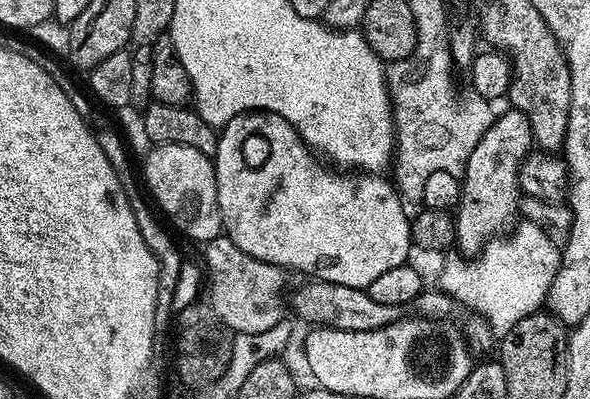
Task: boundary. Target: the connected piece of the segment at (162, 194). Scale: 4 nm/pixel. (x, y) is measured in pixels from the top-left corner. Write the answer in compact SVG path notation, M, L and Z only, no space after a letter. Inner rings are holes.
M159 143L150 149L146 155L144 187L149 198L158 202L157 210L163 216L166 214L188 238L195 239L199 245L208 244L223 234L213 158L200 153L197 148L182 144Z

